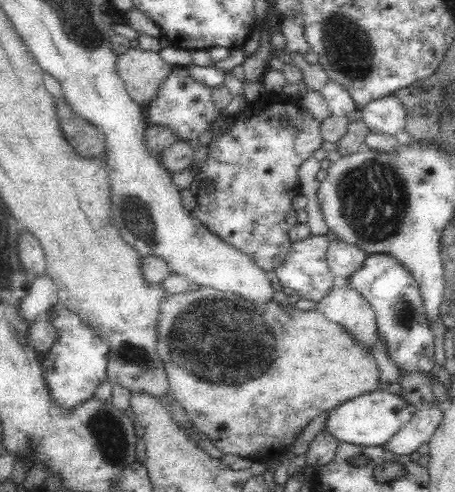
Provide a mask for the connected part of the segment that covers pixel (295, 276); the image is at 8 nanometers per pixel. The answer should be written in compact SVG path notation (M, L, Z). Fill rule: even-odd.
M310 235L291 244L285 261L274 269L285 292L295 292L301 299L312 300L317 305L330 293L339 281L332 274L327 263L326 251L330 238L330 235Z

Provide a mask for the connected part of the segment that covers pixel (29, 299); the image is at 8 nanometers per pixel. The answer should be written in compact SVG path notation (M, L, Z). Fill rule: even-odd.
M50 275L33 277L32 284L17 308L17 315L26 322L34 322L44 317L46 310L59 302L58 288Z

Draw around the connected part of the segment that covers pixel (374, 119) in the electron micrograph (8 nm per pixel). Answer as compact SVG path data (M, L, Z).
M391 93L383 98L378 98L359 108L362 119L370 131L396 135L404 130L407 112L400 99Z

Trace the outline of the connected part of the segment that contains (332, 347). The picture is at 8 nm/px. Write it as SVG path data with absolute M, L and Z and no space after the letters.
M201 287L199 290L188 290L188 292L182 292L182 294L164 294L164 298L160 300L158 307L156 350L166 369L169 390L171 390L173 398L185 409L195 430L207 436L224 455L235 454L249 459L252 463L264 463L282 455L297 440L306 425L314 420L318 414L336 408L336 406L351 398L375 391L379 386L378 367L376 367L376 361L374 361L372 353L362 348L361 344L342 325L328 320L317 309L300 310L288 302L282 304L274 300L266 301L261 305L250 303L238 294L222 292L214 288Z

